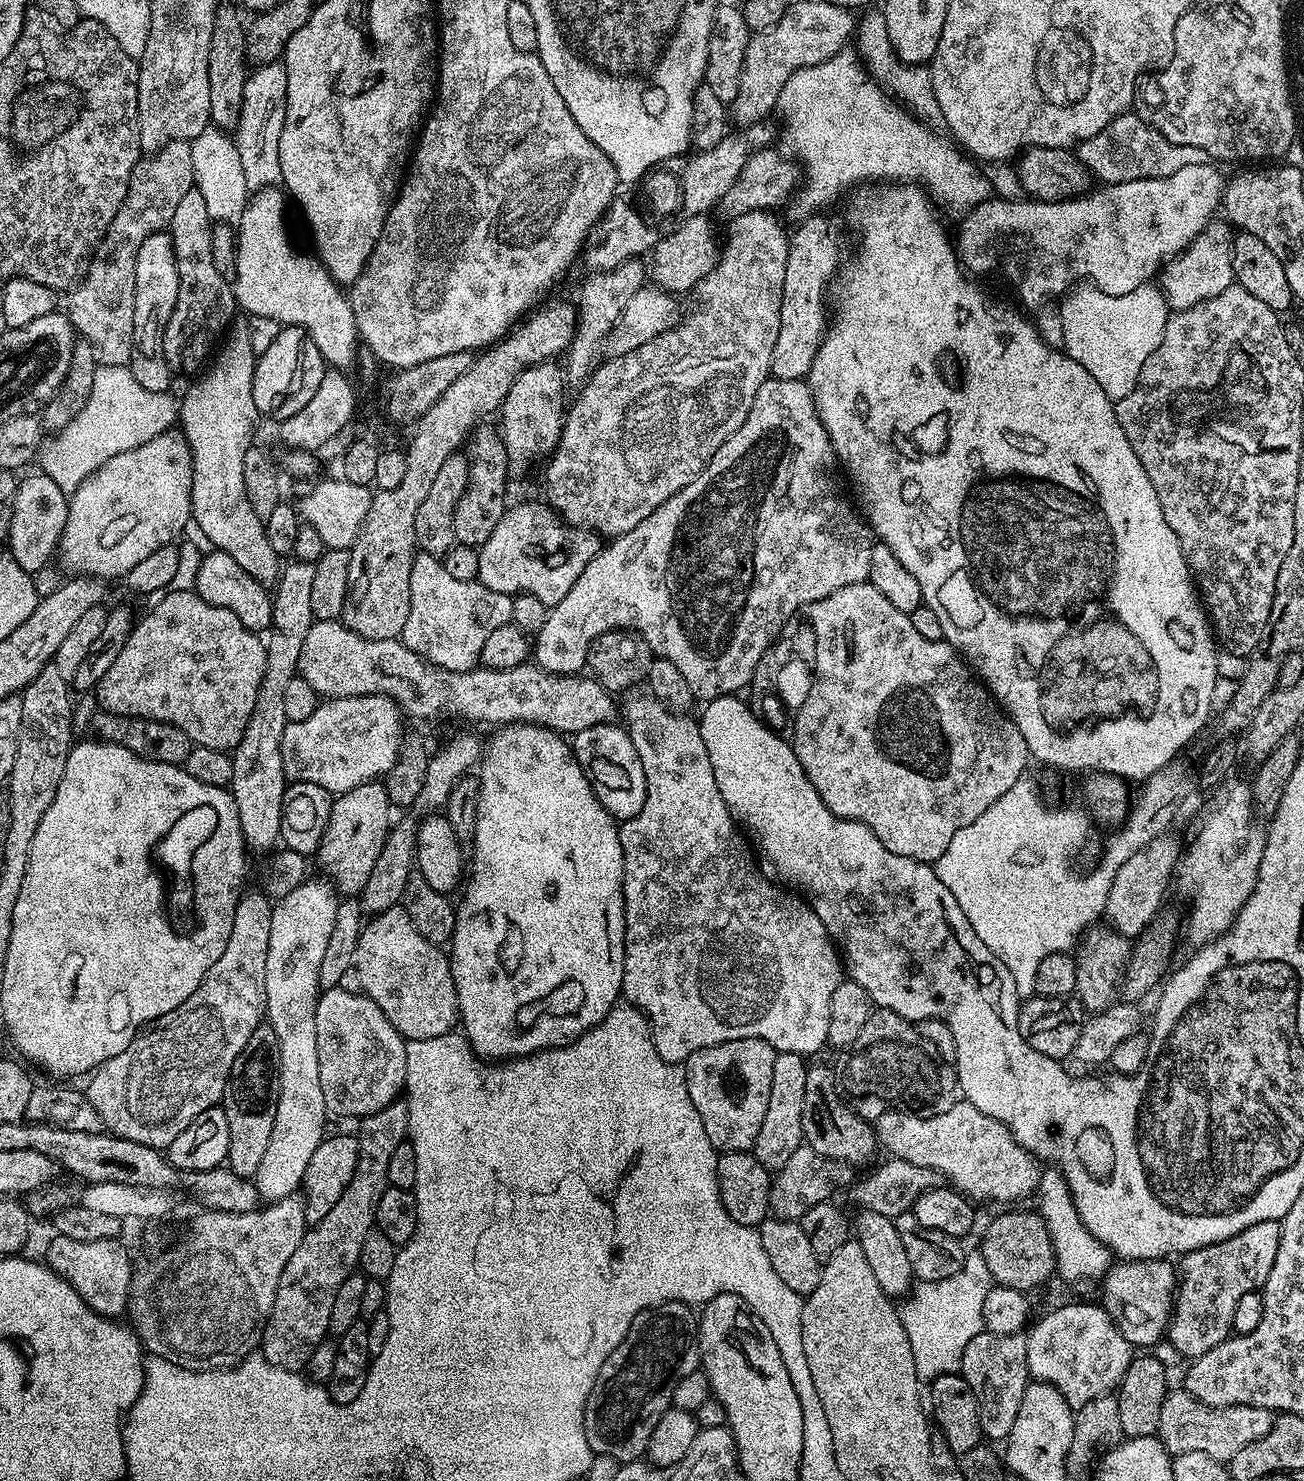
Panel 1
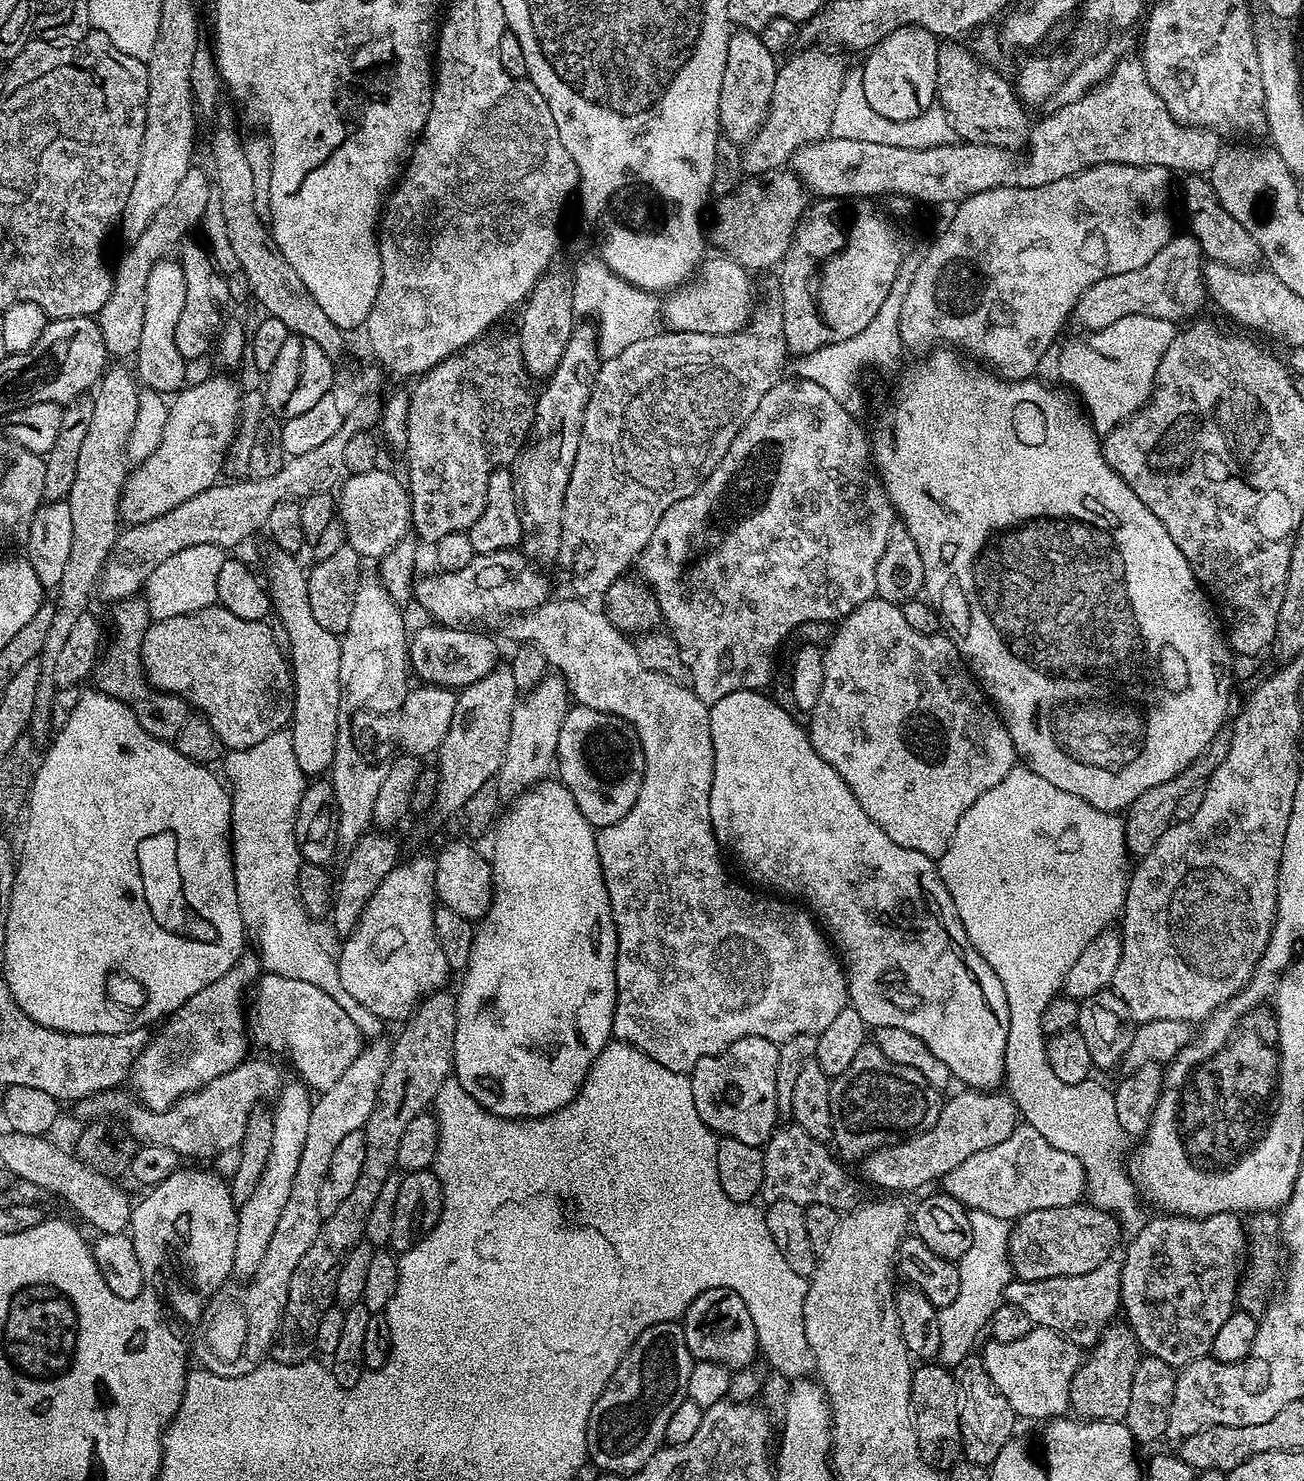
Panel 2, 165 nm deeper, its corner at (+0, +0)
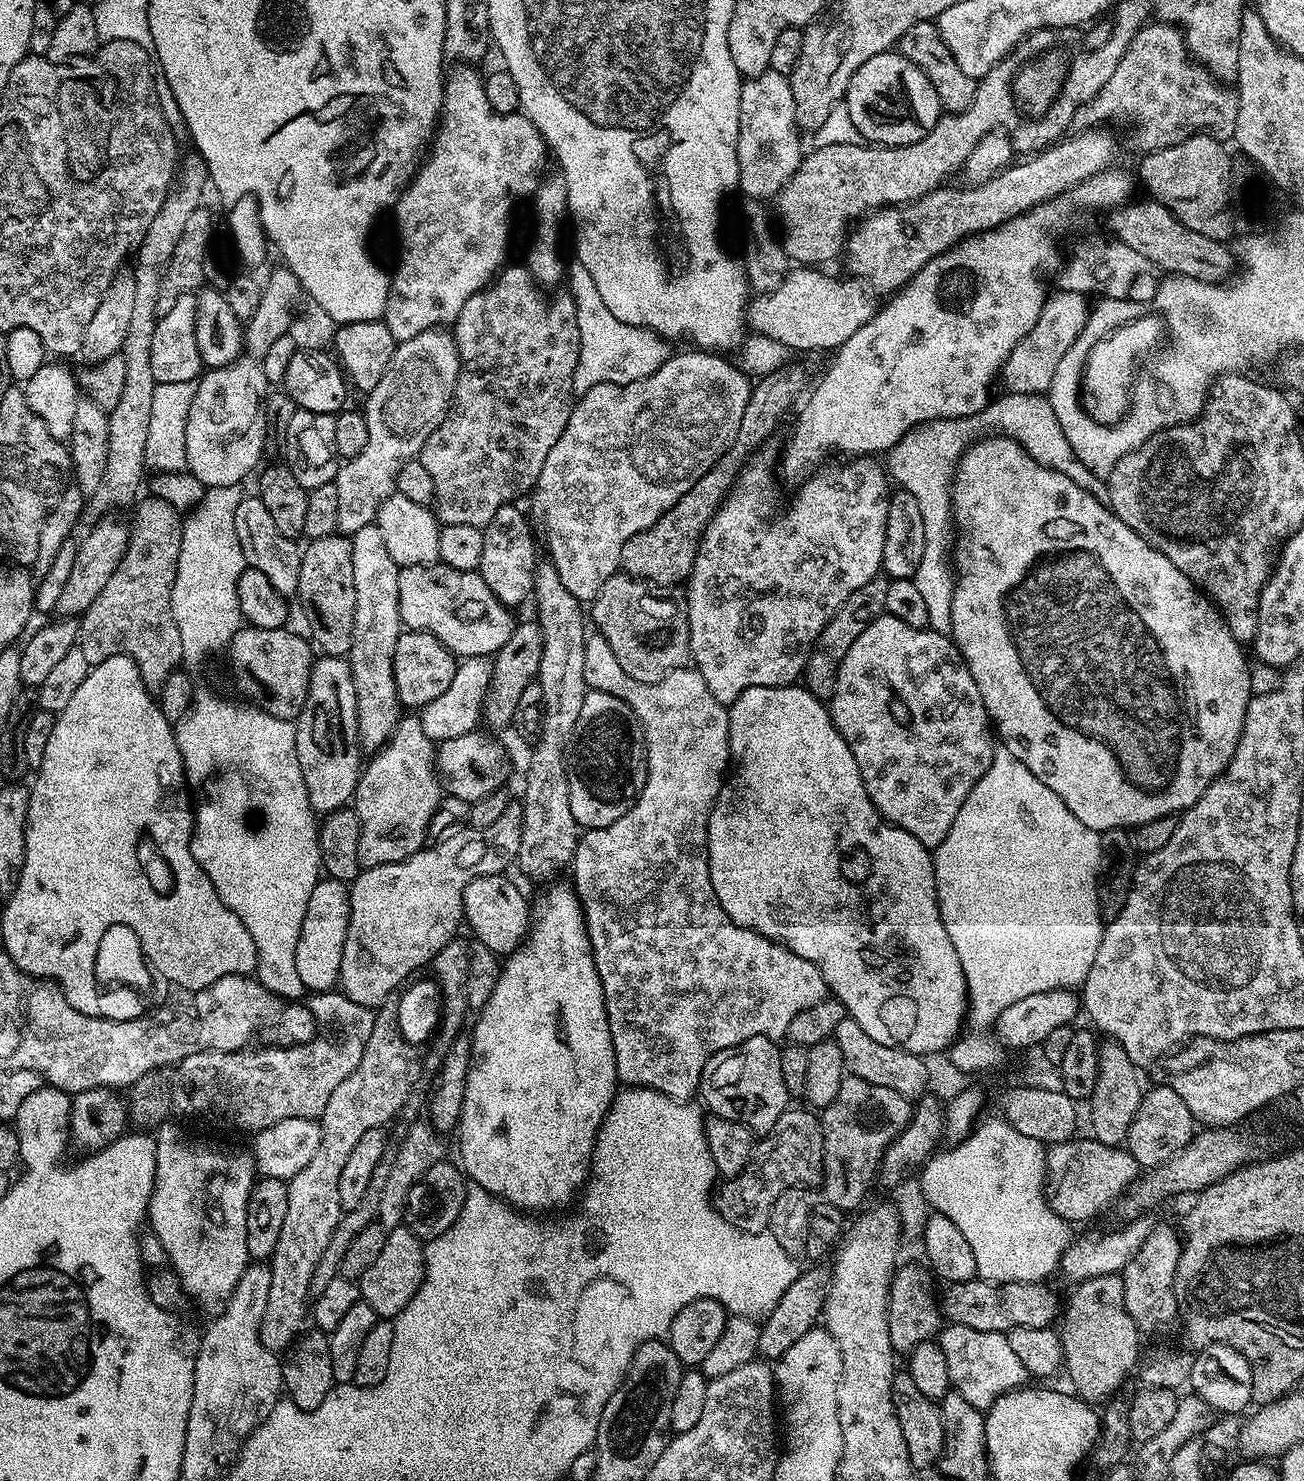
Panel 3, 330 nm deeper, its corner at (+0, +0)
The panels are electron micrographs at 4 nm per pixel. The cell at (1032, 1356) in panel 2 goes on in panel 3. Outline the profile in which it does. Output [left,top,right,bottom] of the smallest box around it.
[938,1323,1029,1408]

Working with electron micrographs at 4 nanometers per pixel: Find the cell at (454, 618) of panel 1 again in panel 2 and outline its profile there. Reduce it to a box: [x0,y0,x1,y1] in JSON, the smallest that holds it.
[504,598,850,1074]

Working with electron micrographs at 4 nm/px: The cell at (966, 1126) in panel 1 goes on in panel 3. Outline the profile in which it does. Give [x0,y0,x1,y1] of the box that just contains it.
[1046,1138,1142,1220]

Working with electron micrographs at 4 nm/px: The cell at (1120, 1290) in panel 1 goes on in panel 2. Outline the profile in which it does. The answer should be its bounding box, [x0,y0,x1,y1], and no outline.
[1003,1258,1121,1350]

